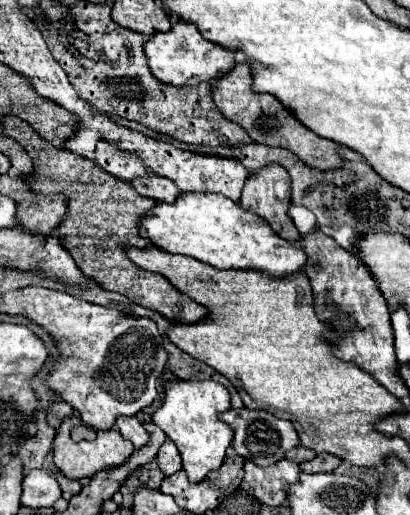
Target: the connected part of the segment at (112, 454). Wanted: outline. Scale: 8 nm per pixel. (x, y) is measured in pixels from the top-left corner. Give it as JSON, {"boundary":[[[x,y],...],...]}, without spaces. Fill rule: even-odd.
{"boundary":[[[69,416],[61,422],[61,426],[57,428],[57,436],[53,440],[53,460],[55,466],[71,480],[81,480],[81,478],[91,478],[93,474],[97,474],[99,470],[105,470],[109,466],[119,466],[123,464],[123,460],[127,460],[127,456],[131,454],[133,446],[129,440],[125,440],[115,428],[105,430],[105,432],[97,432],[97,438],[91,442],[73,442],[69,438],[69,430],[73,426],[83,424],[77,416]]]}

